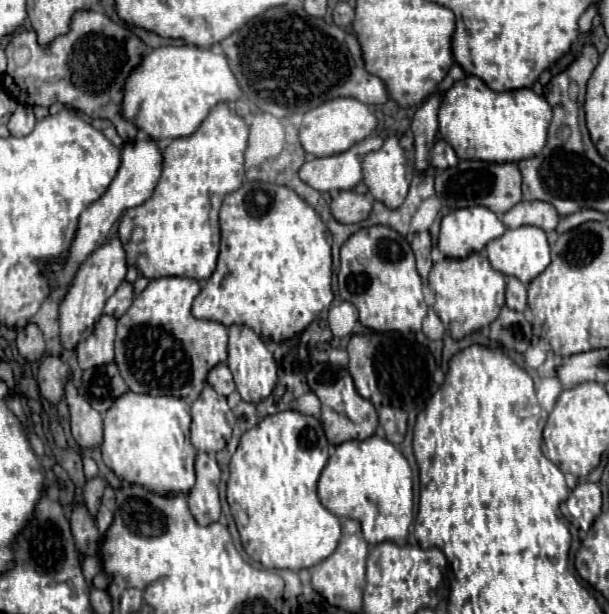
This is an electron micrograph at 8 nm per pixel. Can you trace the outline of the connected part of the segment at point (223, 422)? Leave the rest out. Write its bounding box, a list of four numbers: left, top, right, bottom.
[191,384,237,452]

